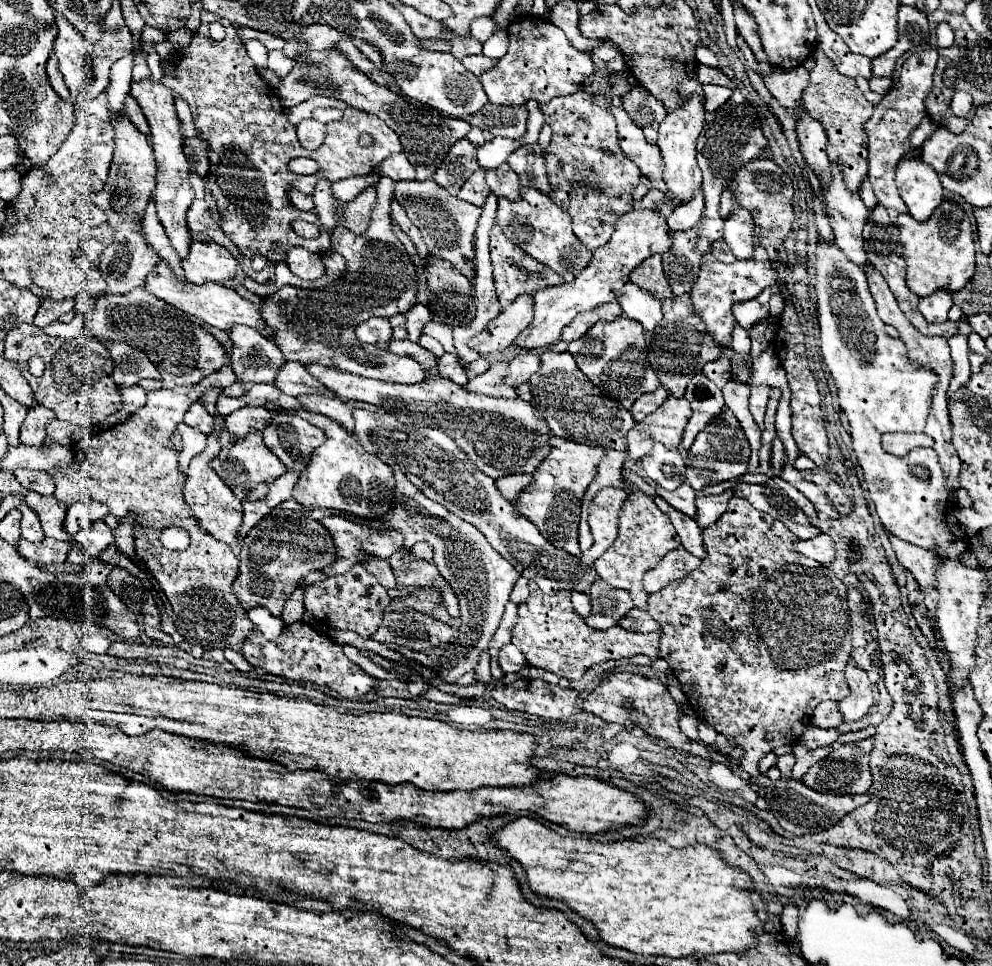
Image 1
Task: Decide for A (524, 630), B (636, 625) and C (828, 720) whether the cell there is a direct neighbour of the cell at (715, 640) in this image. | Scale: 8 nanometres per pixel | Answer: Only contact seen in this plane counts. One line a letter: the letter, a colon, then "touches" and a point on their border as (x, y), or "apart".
A: touches (660, 642)
B: touches (653, 619)
C: touches (817, 705)

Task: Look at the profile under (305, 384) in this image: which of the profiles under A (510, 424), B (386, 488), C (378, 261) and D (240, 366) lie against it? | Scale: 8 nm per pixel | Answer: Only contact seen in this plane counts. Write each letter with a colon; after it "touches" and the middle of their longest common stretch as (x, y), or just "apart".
A: touches (318, 381)
B: touches (315, 393)
C: touches (296, 361)
D: touches (275, 372)

